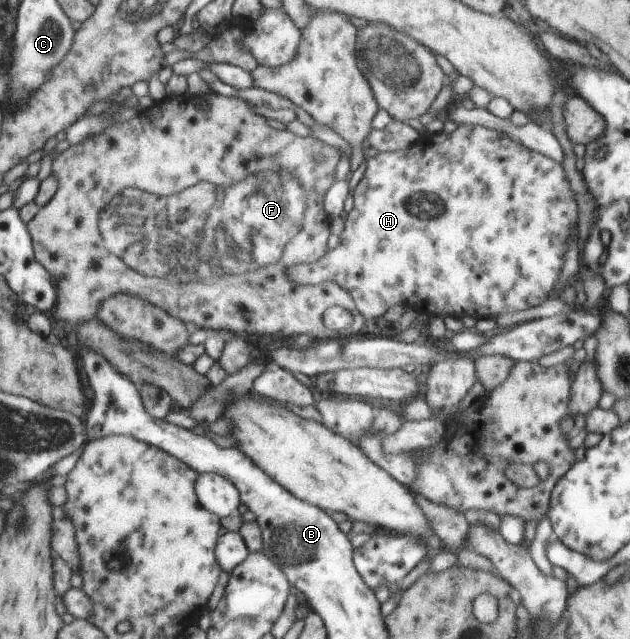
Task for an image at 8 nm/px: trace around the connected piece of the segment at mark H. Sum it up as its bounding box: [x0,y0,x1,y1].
[288,124,577,320]

